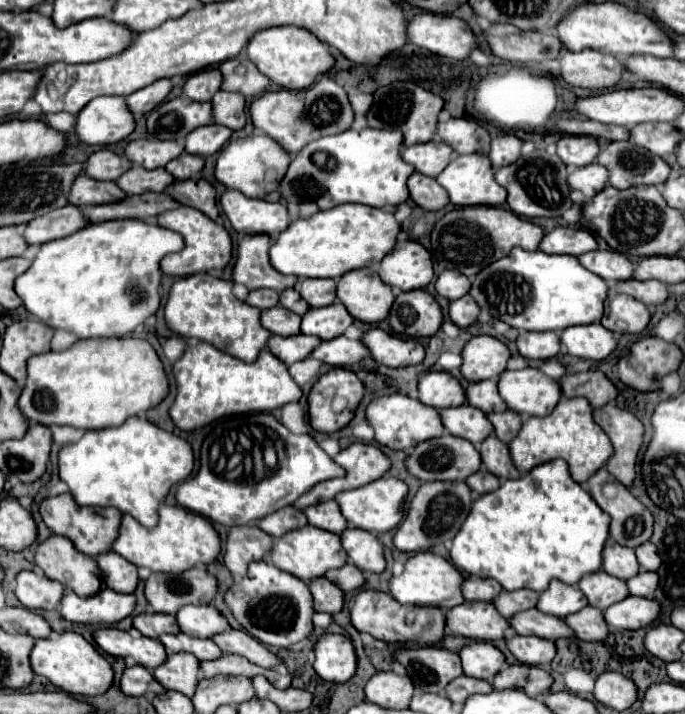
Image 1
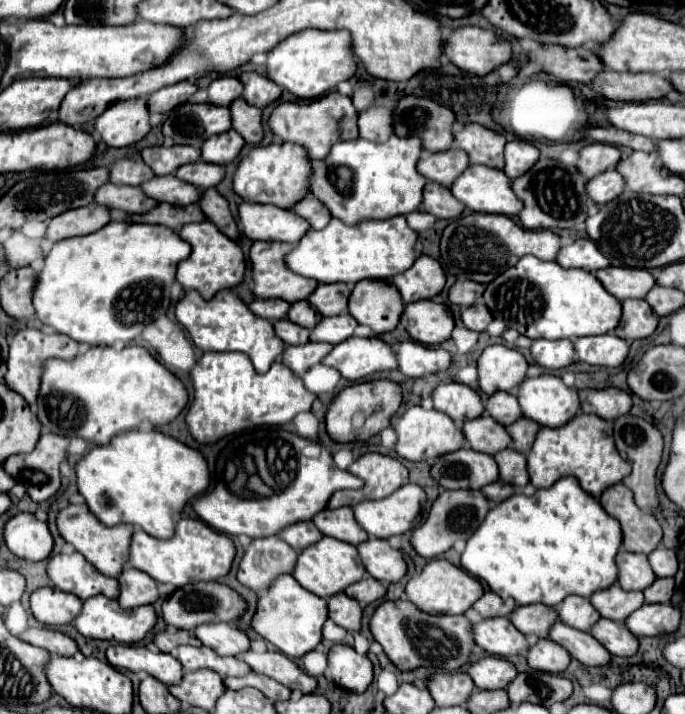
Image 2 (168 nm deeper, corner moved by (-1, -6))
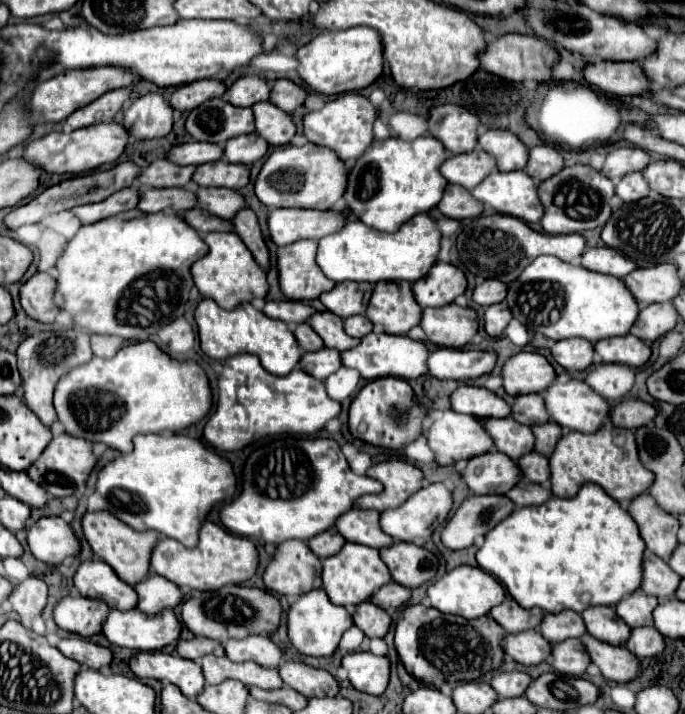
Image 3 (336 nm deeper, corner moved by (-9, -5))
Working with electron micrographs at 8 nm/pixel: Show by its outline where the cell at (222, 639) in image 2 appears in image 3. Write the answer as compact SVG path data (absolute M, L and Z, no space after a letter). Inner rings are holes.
M249 636L245 640L227 640L225 652L233 662L255 662L265 668L279 668L283 662L281 648L267 636Z

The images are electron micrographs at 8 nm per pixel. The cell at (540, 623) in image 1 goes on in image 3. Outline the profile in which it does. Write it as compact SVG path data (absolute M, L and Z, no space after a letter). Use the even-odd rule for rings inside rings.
M583 636L581 638L593 664L599 666L601 674L607 680L613 680L617 684L633 682L641 676L641 662L637 656L633 656L627 648L611 646L607 642L597 642L595 638Z

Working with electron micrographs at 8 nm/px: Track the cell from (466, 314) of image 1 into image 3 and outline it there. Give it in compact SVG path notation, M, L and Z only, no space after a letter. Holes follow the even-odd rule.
M507 302L501 304L493 304L485 310L485 330L489 336L501 336L503 330L507 328L507 324L511 322L513 314L507 306Z

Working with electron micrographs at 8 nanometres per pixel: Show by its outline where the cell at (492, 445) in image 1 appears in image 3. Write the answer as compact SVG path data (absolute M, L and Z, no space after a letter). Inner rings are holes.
M531 452L531 454L525 454L523 458L517 460L523 476L531 482L537 482L537 484L543 484L549 480L551 476L551 470L549 470L549 458L537 454L537 452Z

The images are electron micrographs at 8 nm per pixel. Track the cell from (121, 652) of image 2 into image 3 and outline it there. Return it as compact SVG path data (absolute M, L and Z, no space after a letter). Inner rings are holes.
M139 652L129 662L137 678L155 678L175 684L187 698L197 698L205 688L201 666L193 660L165 652Z

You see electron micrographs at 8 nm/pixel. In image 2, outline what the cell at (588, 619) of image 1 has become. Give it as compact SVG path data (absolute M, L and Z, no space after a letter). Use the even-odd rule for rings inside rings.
M601 617L595 625L591 625L589 635L595 637L611 655L629 657L637 651L637 637L627 631L627 627L621 621L611 621Z

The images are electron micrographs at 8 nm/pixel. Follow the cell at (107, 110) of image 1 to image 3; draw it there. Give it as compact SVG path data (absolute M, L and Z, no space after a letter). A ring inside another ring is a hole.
M145 94L125 110L123 124L133 138L163 138L173 128L173 108L161 94Z

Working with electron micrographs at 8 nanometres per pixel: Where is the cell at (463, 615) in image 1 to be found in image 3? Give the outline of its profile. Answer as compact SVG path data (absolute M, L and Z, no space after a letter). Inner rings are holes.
M527 630L523 634L507 634L503 640L505 652L523 666L535 666L545 662L551 656L551 644L537 634L535 630Z

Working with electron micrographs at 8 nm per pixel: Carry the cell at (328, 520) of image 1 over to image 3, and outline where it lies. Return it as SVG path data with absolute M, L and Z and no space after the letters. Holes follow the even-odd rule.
M353 508L347 514L343 514L337 520L337 530L345 536L347 542L355 542L355 544L365 544L371 548L385 548L391 546L391 542L395 542L391 536L383 534L381 526L379 526L379 512L377 510L359 510Z

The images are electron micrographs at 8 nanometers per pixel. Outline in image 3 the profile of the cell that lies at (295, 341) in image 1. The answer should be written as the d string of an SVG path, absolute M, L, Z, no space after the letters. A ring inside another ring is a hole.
M331 348L307 352L307 354L303 354L303 358L299 362L299 368L317 380L325 380L327 376L337 372L341 366L343 366L341 354L337 350L331 350Z

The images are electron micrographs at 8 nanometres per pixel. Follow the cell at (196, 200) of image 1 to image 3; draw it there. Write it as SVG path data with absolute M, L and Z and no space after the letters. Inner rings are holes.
M251 208L241 210L235 216L233 224L235 224L235 232L245 242L245 246L251 250L253 258L267 270L269 268L269 250L267 250L267 244L263 240L263 232L261 232L261 226L257 222L255 212Z

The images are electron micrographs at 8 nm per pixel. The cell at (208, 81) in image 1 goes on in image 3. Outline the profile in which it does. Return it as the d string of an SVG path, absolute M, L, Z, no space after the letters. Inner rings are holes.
M243 76L229 88L229 102L235 106L253 106L269 100L271 88L267 80L259 76Z

